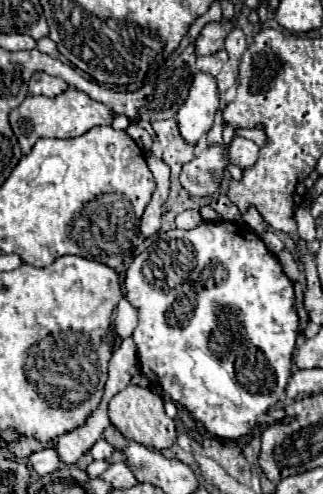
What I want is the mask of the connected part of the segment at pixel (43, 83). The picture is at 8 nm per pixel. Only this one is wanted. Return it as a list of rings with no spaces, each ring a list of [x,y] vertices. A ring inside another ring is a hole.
[[[34,72],[28,86],[30,86],[30,94],[42,94],[48,98],[58,96],[60,92],[64,92],[68,88],[68,84],[62,78],[50,76],[46,72]]]

